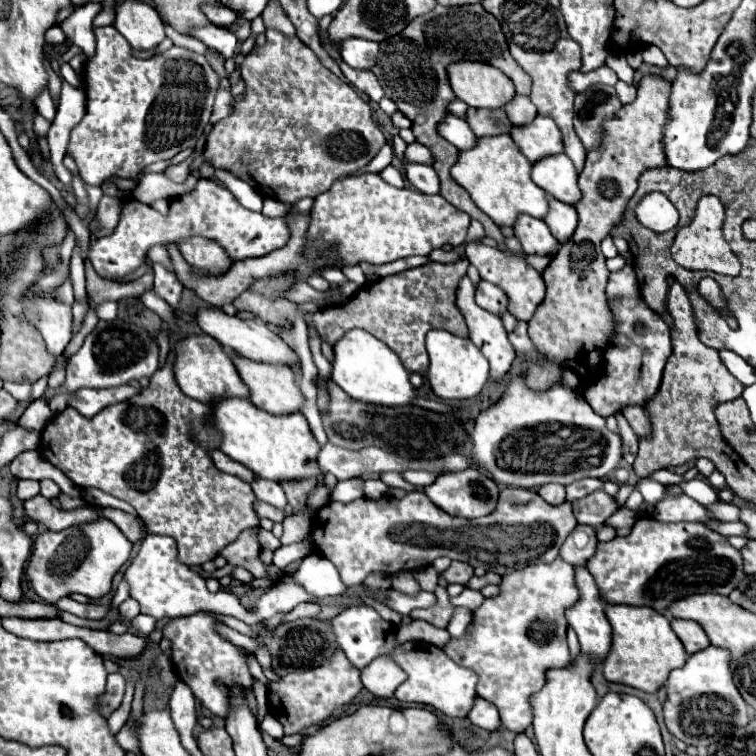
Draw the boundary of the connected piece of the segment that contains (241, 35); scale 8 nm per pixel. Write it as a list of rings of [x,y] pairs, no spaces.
[[[239,18],[239,20],[235,20],[235,22],[233,22],[233,26],[231,26],[229,30],[237,36],[237,40],[239,40],[239,42],[245,42],[245,40],[251,36],[251,22],[247,22],[247,20]]]

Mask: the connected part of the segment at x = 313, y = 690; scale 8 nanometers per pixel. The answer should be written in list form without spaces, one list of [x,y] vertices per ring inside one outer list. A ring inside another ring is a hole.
[[[337,648],[333,656],[327,658],[323,664],[303,672],[291,672],[277,682],[269,682],[267,684],[269,714],[283,724],[285,734],[299,734],[311,726],[325,722],[335,708],[349,704],[361,690],[363,684],[359,678],[359,670],[347,660],[345,652]]]

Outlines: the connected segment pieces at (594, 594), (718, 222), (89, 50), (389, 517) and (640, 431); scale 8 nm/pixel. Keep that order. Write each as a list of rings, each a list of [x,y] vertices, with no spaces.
[[[575,568],[581,600],[567,610],[567,620],[575,630],[581,652],[593,660],[603,660],[611,648],[611,626],[599,600],[599,588],[587,568]]]
[[[703,196],[697,204],[693,220],[687,226],[683,226],[681,230],[677,230],[675,242],[671,246],[673,260],[679,266],[685,266],[689,270],[709,270],[709,272],[717,272],[717,274],[725,274],[725,276],[737,276],[739,260],[731,252],[729,244],[723,240],[723,232],[721,232],[723,220],[725,220],[725,208],[723,208],[721,200],[715,196]]]
[[[85,4],[79,6],[63,24],[61,28],[65,30],[67,38],[73,40],[75,46],[83,50],[85,56],[95,54],[95,36],[93,36],[93,18],[99,12],[101,4]]]
[[[503,486],[499,496],[499,508],[491,516],[475,518],[475,520],[453,518],[453,516],[447,516],[445,512],[439,512],[439,508],[435,508],[423,492],[409,492],[403,498],[389,498],[389,496],[379,500],[357,498],[349,504],[331,502],[317,510],[313,518],[311,538],[317,550],[321,550],[321,554],[335,564],[343,584],[359,586],[371,572],[395,574],[401,570],[415,570],[419,566],[433,564],[433,560],[439,556],[467,562],[473,568],[483,566],[487,572],[497,572],[503,576],[505,572],[513,572],[515,568],[523,568],[531,562],[553,562],[559,556],[561,544],[573,532],[575,526],[577,526],[577,520],[569,502],[551,506],[543,502],[543,498],[535,490]]]
[[[627,408],[623,416],[629,420],[631,428],[635,430],[639,438],[651,438],[651,432],[653,432],[651,422],[649,422],[649,416],[641,408]]]

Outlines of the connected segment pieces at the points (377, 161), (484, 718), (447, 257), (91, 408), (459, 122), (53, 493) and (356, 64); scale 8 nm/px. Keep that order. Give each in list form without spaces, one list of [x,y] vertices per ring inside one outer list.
[[[385,144],[385,146],[377,152],[377,156],[367,164],[367,168],[361,168],[361,170],[357,170],[357,172],[353,172],[353,174],[367,174],[367,172],[381,174],[381,170],[387,168],[387,166],[391,164],[391,160],[393,160],[393,148],[391,148],[389,144]]]
[[[479,698],[475,702],[475,708],[469,712],[469,720],[473,726],[483,728],[487,732],[497,732],[501,728],[501,718],[499,718],[495,704],[491,704],[483,698]]]
[[[435,250],[435,252],[431,252],[431,256],[429,256],[433,262],[455,262],[455,260],[459,260],[459,254],[455,252],[455,250]]]
[[[119,386],[119,388],[81,388],[75,394],[69,396],[67,406],[77,408],[77,412],[81,416],[93,418],[101,408],[109,406],[109,404],[117,404],[117,402],[125,402],[129,400],[133,394],[138,394],[135,388],[131,386]]]
[[[451,114],[443,118],[443,122],[437,126],[437,132],[447,142],[451,142],[457,150],[469,150],[477,142],[471,128],[467,128],[467,122],[463,118],[457,118],[457,116],[451,116]]]
[[[43,480],[43,482],[41,482],[41,494],[43,494],[47,500],[53,500],[53,498],[57,498],[57,496],[61,494],[61,490],[59,490],[59,486],[57,486],[53,480]]]
[[[345,38],[339,42],[339,52],[341,58],[357,70],[369,70],[375,64],[379,44],[377,42],[367,42],[363,38]]]

